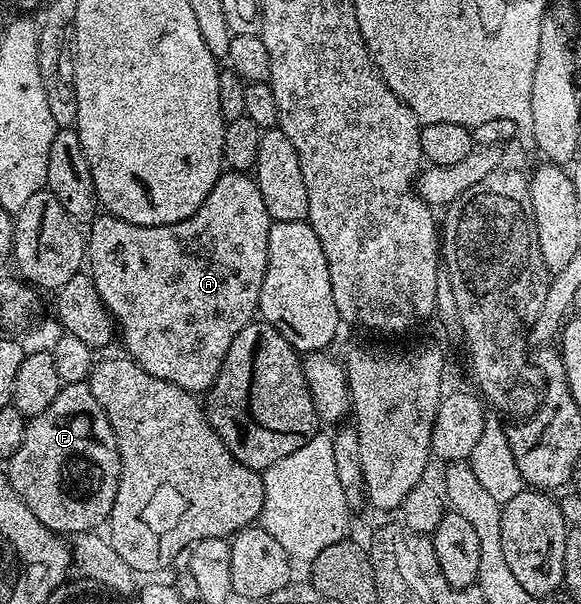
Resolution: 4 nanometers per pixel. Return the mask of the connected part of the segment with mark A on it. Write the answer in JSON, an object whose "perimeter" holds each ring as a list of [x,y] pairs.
{"perimeter":[[[233,169],[220,173],[217,184],[193,216],[168,226],[138,226],[100,213],[90,223],[85,238],[85,262],[99,298],[117,327],[118,337],[123,337],[126,357],[145,368],[149,376],[169,380],[169,384],[177,384],[196,396],[210,390],[223,367],[229,344],[233,344],[233,336],[253,321],[259,309],[271,223],[254,177]]]}

